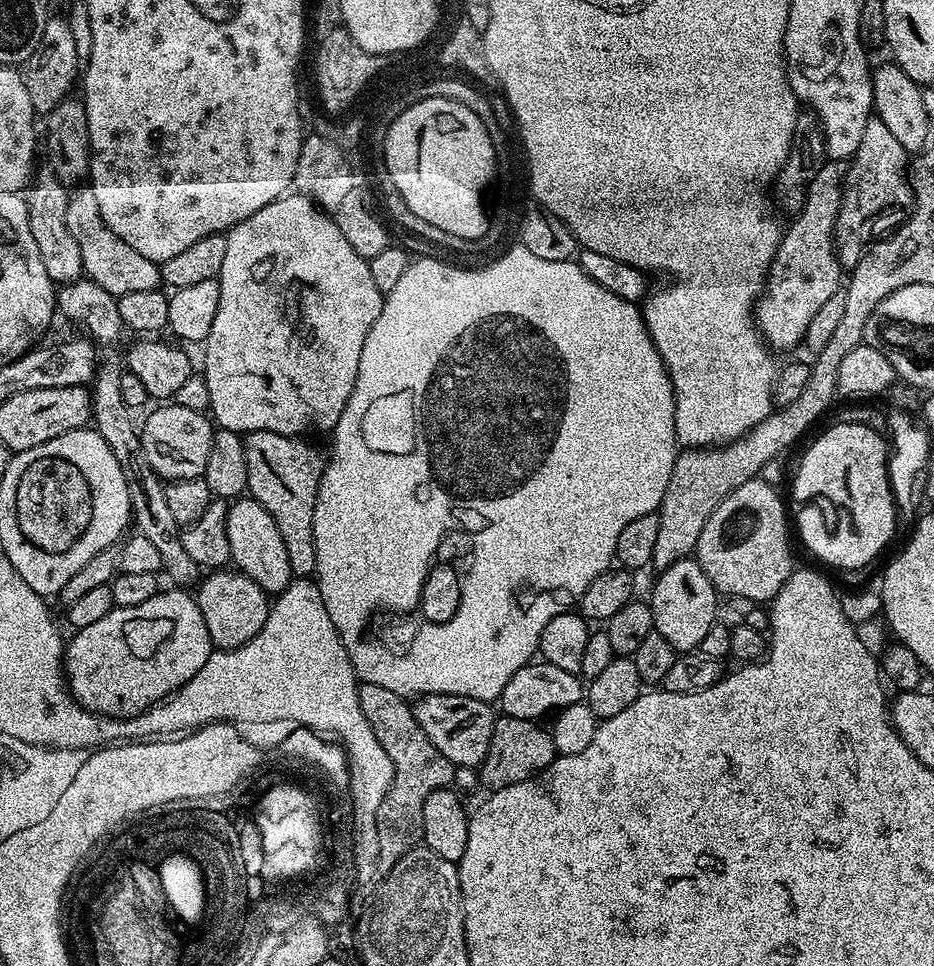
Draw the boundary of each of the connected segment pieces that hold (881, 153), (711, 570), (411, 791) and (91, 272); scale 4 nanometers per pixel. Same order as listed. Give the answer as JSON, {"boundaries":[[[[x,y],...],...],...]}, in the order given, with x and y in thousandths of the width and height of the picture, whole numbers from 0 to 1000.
{"boundaries":[[[[940,122],[929,124],[923,147],[919,147],[919,155],[912,160],[904,179],[899,220],[895,227],[895,266],[899,268],[900,278],[911,280],[919,275],[936,245],[958,237],[961,230],[971,228],[978,214],[973,157],[961,148],[957,139],[953,139],[949,126]]],[[[818,495],[790,503],[790,507],[782,510],[764,532],[756,536],[743,579],[749,583],[768,614],[776,618],[824,623],[833,611],[837,611],[850,591],[848,567],[844,564],[844,534],[834,511]]],[[[387,707],[384,714],[388,739],[392,739],[400,764],[409,768],[409,776],[413,776],[420,790],[420,808],[409,834],[405,836],[404,859],[408,879],[413,880],[414,885],[416,882],[416,887],[423,891],[453,871],[452,834],[456,834],[456,826],[460,826],[465,818],[481,815],[490,799],[478,781],[456,764],[441,737],[441,729],[434,722],[422,718],[422,714],[413,714],[413,710],[399,708]]],[[[86,193],[74,202],[71,213],[71,234],[75,234],[75,242],[84,251],[84,259],[88,259],[88,275],[90,286],[101,291],[109,300],[119,306],[143,304],[143,300],[165,300],[171,298],[171,274],[161,267],[152,267],[143,255],[135,255],[113,230],[109,230],[109,217],[105,217],[105,205],[101,205],[97,193]]]]}

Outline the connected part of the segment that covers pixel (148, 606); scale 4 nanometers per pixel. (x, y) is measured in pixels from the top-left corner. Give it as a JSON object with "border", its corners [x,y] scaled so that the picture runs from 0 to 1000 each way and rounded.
{"border":[[[172,611],[152,627],[121,628],[113,640],[80,651],[69,673],[69,702],[77,722],[104,741],[136,743],[179,725],[227,676],[227,661],[216,644],[216,631],[200,612]]]}

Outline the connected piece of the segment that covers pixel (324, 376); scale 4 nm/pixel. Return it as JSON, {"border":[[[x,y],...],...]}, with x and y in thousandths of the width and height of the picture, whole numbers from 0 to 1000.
{"border":[[[305,201],[299,203],[289,213],[281,213],[276,222],[268,222],[257,232],[245,236],[242,241],[242,267],[238,270],[234,284],[236,307],[233,308],[233,325],[229,325],[229,337],[225,337],[223,351],[217,353],[218,381],[216,388],[221,391],[221,400],[225,403],[225,431],[234,442],[264,449],[276,445],[289,445],[303,451],[324,452],[325,447],[339,443],[348,449],[359,444],[362,433],[366,433],[366,424],[370,424],[370,416],[379,404],[379,395],[383,391],[383,374],[388,371],[388,358],[392,358],[392,346],[396,346],[396,337],[405,333],[405,325],[411,316],[412,303],[400,296],[400,288],[396,285],[396,275],[389,265],[384,265],[370,251],[366,238],[359,227],[337,211],[331,203]]]}

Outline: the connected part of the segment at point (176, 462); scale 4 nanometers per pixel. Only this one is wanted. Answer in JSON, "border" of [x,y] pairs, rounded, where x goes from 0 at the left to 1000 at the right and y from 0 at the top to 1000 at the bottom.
{"border":[[[176,416],[155,433],[154,439],[149,440],[152,466],[156,470],[158,480],[172,498],[186,497],[213,497],[221,487],[221,478],[225,475],[225,462],[227,461],[227,448],[229,439],[219,428],[212,424],[199,424],[199,420],[187,416]]]}

